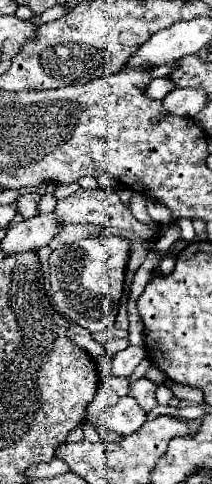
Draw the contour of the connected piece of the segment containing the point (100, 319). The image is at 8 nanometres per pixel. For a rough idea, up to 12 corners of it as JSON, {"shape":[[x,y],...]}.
{"shape":[[129,239],[55,249],[49,281],[63,319],[115,325]]}

